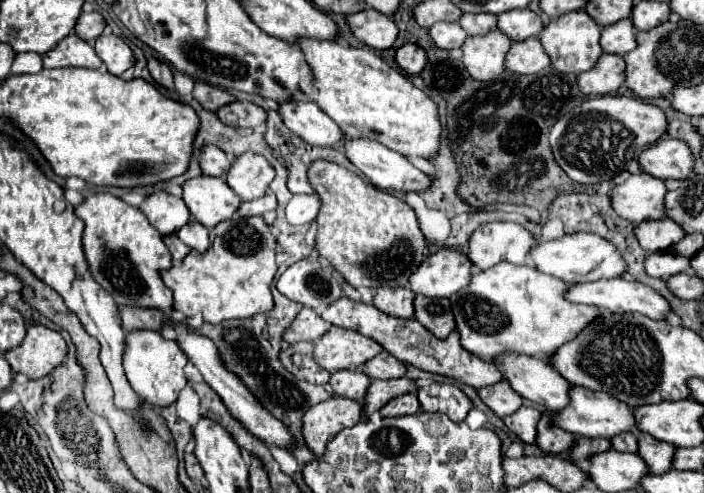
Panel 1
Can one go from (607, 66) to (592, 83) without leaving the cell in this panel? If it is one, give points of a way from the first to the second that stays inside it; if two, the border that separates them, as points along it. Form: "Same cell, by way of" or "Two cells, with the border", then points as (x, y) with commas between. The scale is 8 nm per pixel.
Same cell, by way of (600, 75)

